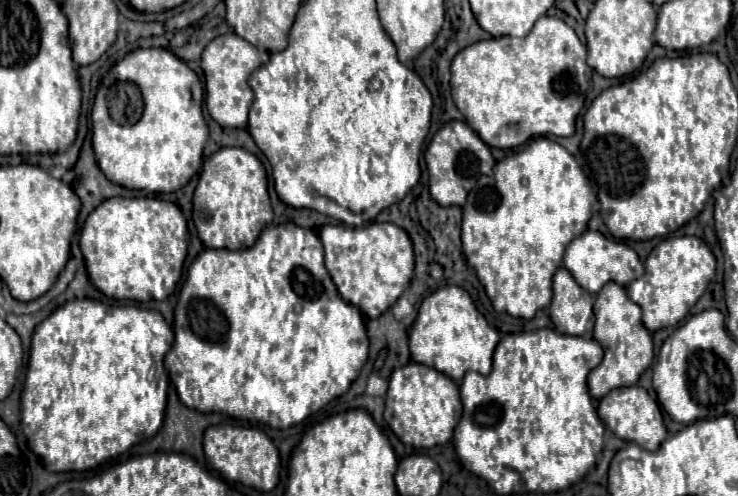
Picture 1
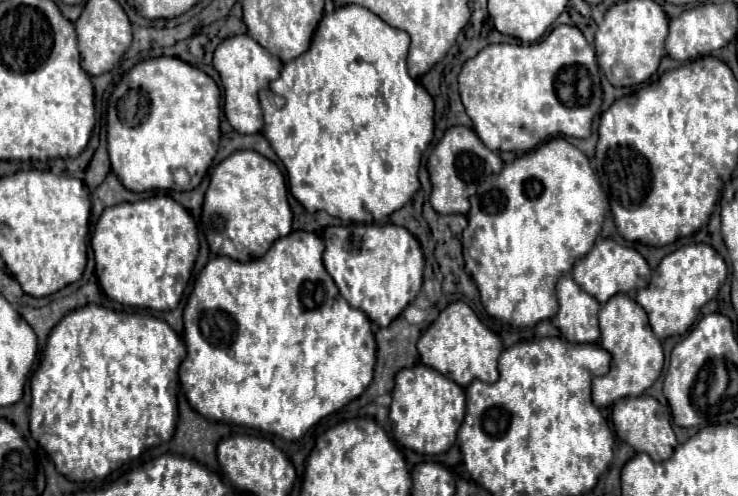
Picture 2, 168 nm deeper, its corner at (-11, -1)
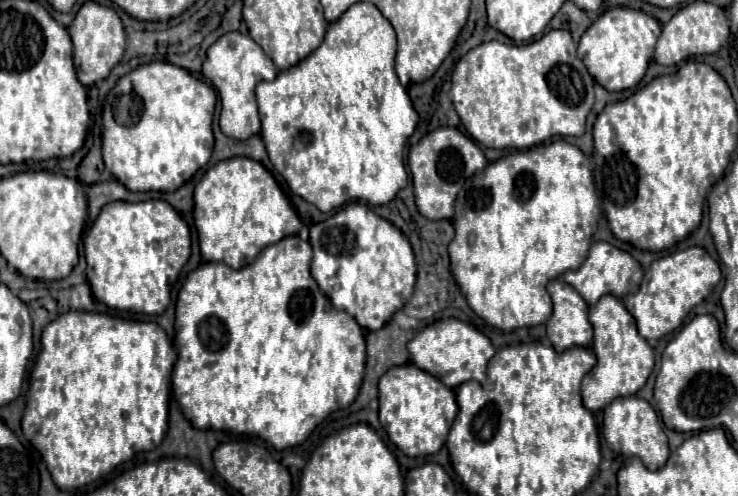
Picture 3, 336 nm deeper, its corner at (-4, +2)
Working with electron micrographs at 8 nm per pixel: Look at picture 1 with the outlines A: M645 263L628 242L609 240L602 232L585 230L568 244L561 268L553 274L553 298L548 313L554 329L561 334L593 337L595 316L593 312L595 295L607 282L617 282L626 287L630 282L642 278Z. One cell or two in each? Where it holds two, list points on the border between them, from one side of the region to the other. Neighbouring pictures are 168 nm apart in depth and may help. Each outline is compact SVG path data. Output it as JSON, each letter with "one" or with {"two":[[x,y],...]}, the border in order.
{"A":{"two":[[562,263],[568,272],[594,295]]}}

